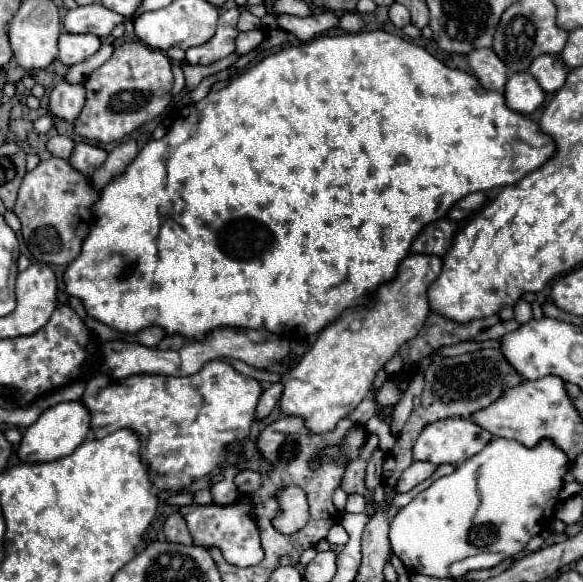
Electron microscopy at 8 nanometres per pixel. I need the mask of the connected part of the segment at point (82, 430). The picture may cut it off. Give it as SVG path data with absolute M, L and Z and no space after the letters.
M83 401L57 403L45 409L39 415L39 419L31 427L27 427L27 431L23 433L21 447L19 447L19 457L21 461L31 461L31 463L61 459L65 455L71 455L85 441L89 431L91 431L91 415Z

